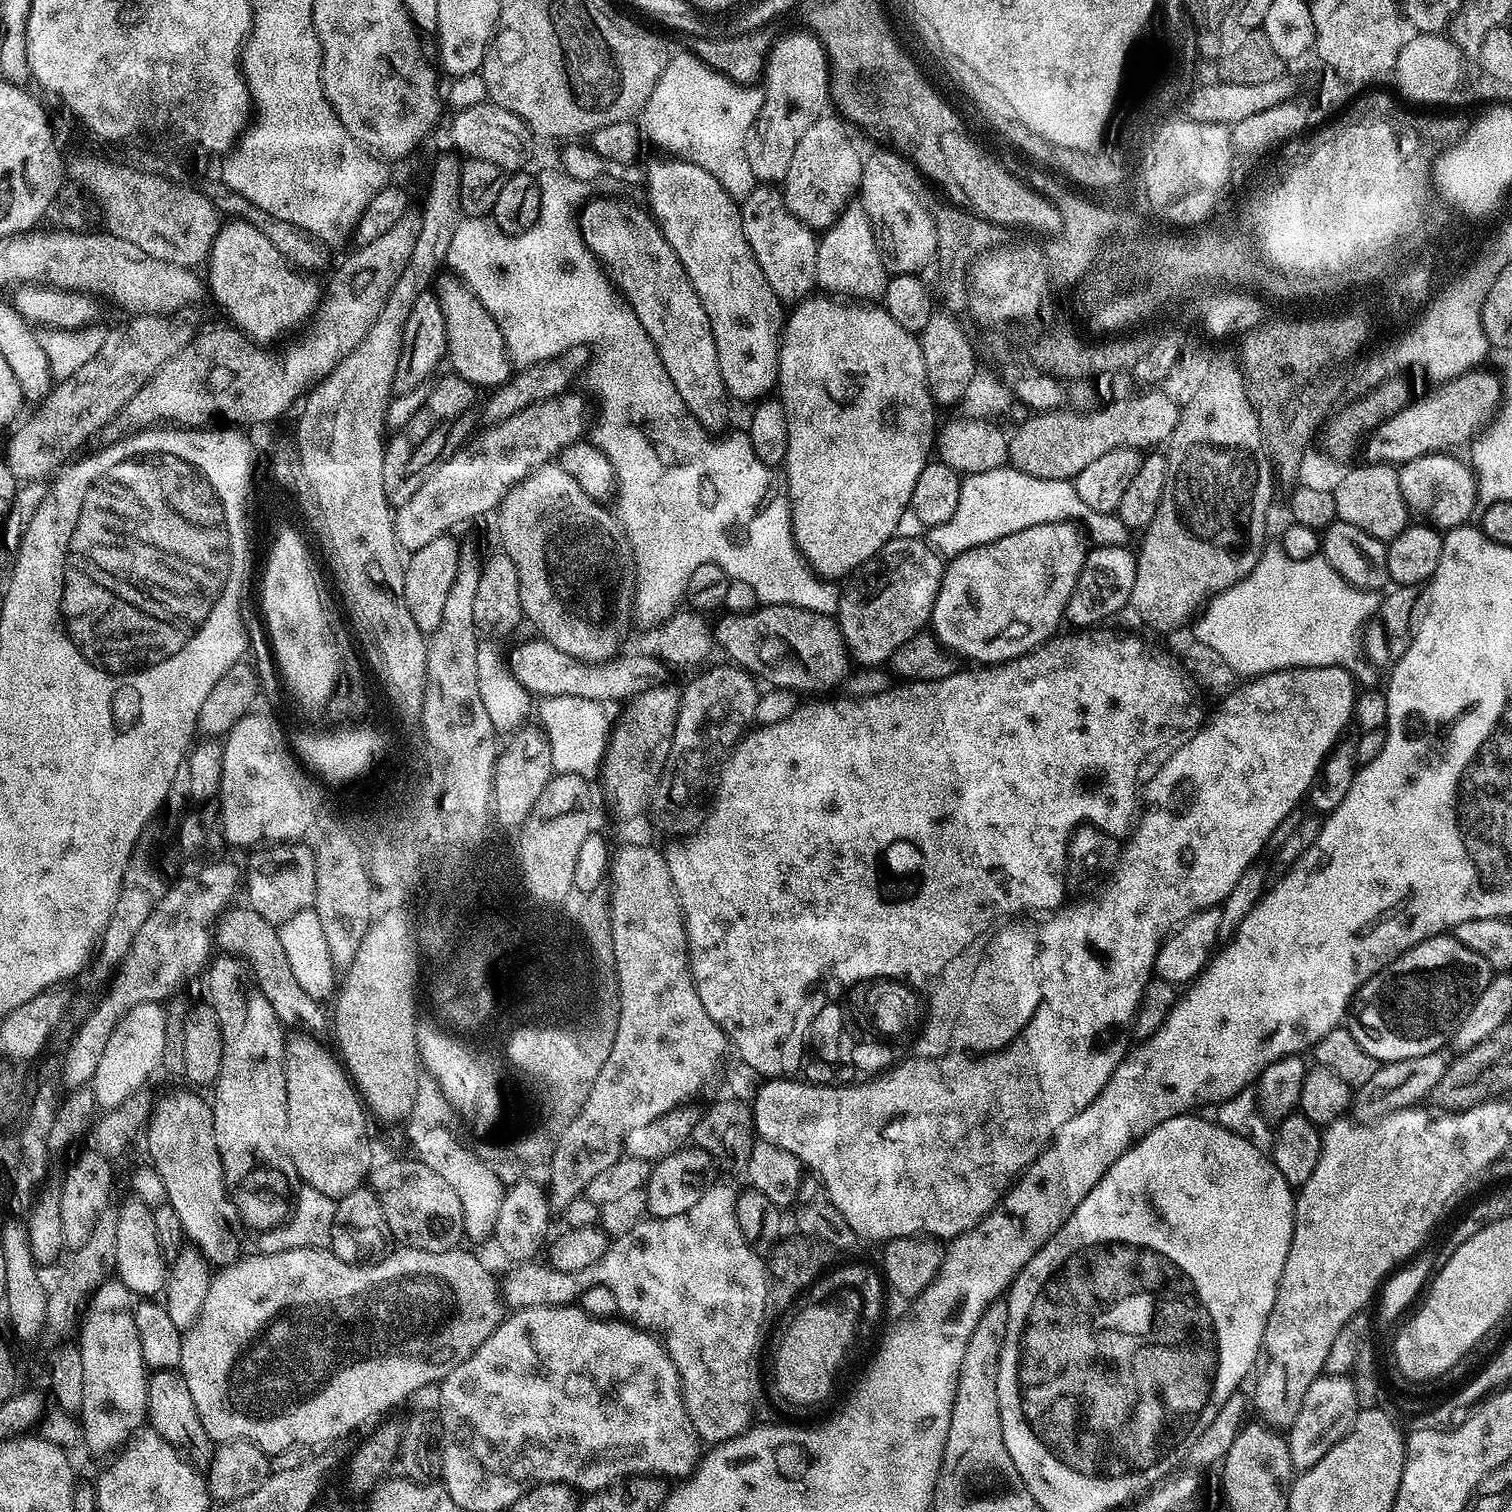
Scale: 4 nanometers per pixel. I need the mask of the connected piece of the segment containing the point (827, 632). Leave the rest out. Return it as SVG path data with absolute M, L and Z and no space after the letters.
M766 604L754 612L724 614L716 628L714 624L714 640L733 665L764 679L772 688L787 688L797 694L828 692L850 672L848 648L839 623L832 616L798 606Z

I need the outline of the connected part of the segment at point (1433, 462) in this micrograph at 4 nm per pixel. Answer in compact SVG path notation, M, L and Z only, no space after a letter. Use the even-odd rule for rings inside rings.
M1435 452L1414 458L1398 468L1398 486L1402 486L1402 498L1409 513L1437 530L1460 528L1474 516L1476 477L1472 468L1456 456L1459 455Z

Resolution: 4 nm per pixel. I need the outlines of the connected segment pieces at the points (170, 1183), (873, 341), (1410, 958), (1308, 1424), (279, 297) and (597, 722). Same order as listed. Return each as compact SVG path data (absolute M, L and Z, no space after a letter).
M164 1096L161 1100L159 1097L155 1101L146 1134L150 1136L151 1167L166 1186L168 1204L174 1214L178 1214L185 1237L209 1265L235 1264L242 1256L242 1221L236 1203L228 1194L222 1158L214 1142L211 1103L200 1096Z
M813 294L799 301L793 308L796 309L793 312L791 309L787 313L780 338L778 398L784 404L788 423L788 441L782 475L788 486L788 501L792 503L792 529L796 545L800 547L804 559L808 561L808 565L817 576L829 582L836 582L839 581L839 576L852 571L855 573L863 568L868 561L879 554L888 540L897 535L896 527L899 526L904 511L906 514L912 503L915 483L918 482L919 475L929 464L934 452L938 435L938 423L936 424L938 408L928 388L926 361L922 359L922 346L919 339L913 333L902 330L902 326L898 326L898 322L890 318L890 314L883 306L877 306L872 302L845 302L828 294Z
M1445 934L1423 940L1418 946L1406 950L1381 972L1375 972L1356 991L1346 1013L1346 1027L1354 1034L1354 1042L1366 1050L1377 1062L1398 1062L1406 1058L1418 1058L1422 1054L1441 1051L1444 1043L1456 1035L1456 1028L1470 1014L1470 1006L1478 1002L1478 994L1486 990L1490 969L1478 954L1456 941L1455 935Z
M1321 1374L1314 1378L1314 1382L1310 1382L1307 1387L1306 1394L1302 1394L1298 1414L1294 1414L1291 1424L1286 1428L1293 1469L1309 1468L1322 1459L1326 1450L1330 1450L1330 1446L1338 1443L1352 1429L1359 1411L1361 1407L1356 1397L1356 1388L1348 1376Z
M229 219L221 227L212 247L212 254L206 261L207 268L209 276L208 280L206 276L206 282L210 287L210 296L212 292L213 298L220 303L221 310L233 320L229 321L253 342L276 340L283 332L298 327L312 311L313 313L317 311L316 303L320 300L320 284L312 277L315 275L293 267L265 234L254 230L253 226L247 225L244 221Z
M570 698L566 702L558 702L558 710L566 710L566 722L558 722L558 728L543 728L545 738L550 746L553 773L559 775L581 776L595 781L601 775L602 765L610 743L610 722L608 712L603 703L590 698Z

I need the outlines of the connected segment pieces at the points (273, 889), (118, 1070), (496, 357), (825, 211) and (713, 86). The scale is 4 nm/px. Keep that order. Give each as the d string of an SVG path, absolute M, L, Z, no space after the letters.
M290 842L283 845L270 846L266 852L253 851L246 864L246 892L248 888L247 907L254 909L266 922L282 925L294 914L312 908L316 902L314 886L315 851L304 842Z
M143 1004L134 1006L130 1014L110 1034L106 1050L98 1062L98 1070L90 1081L90 1087L96 1095L97 1105L104 1110L115 1110L123 1107L139 1088L149 1083L148 1079L157 1074L163 1062L163 1051L170 1041L168 1034L168 1016L160 1004Z
M456 283L444 284L438 288L448 339L446 358L450 364L452 362L451 371L466 382L475 384L477 389L499 389L514 375L514 361L502 338L502 330L498 330L498 322L494 322L486 306L482 306L482 302L470 291L467 284Z
M839 115L819 116L814 126L802 134L790 170L786 170L786 178L782 181L786 206L810 229L830 227L859 193L864 161L848 131L849 125Z
M681 51L681 56L673 55L664 67L664 73L656 83L654 94L649 98L645 106L643 115L665 116L664 128L668 133L664 140L668 143L669 153L677 157L692 161L693 164L702 166L727 192L732 195L732 199L742 202L758 186L758 181L754 170L750 170L750 158L746 158L746 142L758 114L762 110L764 101L764 90L760 86L741 86L735 84L733 80L728 80L720 72L715 72L712 68L706 67L691 52Z

